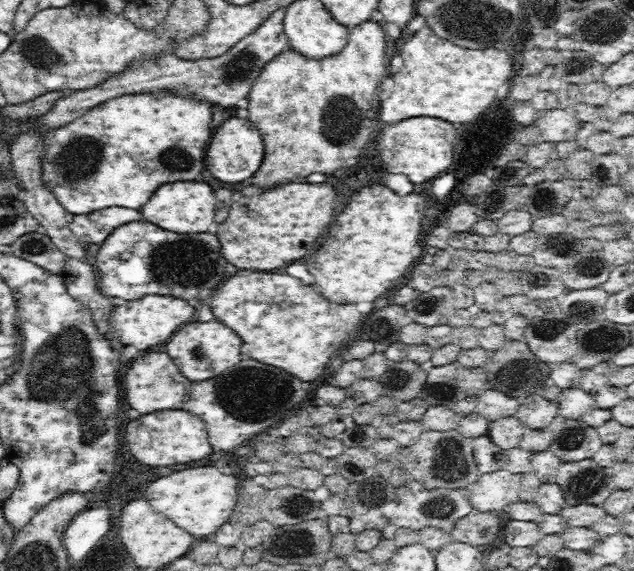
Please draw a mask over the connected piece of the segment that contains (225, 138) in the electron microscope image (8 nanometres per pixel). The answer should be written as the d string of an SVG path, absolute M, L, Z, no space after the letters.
M230 118L214 132L206 152L206 166L214 174L214 178L222 182L242 182L254 176L254 172L262 164L262 158L264 158L264 144L256 126L250 120Z

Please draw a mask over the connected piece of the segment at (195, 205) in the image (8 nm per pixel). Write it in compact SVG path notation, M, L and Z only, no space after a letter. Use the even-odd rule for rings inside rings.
M172 182L160 186L156 194L142 206L142 214L148 222L158 224L164 230L184 233L203 233L214 222L216 212L216 192L208 182Z

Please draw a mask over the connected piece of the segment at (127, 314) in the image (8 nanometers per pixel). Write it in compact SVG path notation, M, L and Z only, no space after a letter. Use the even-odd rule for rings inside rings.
M144 296L134 302L124 302L116 306L116 310L110 316L112 330L118 332L118 338L124 344L134 344L138 350L146 350L150 346L156 346L160 342L170 340L170 336L178 330L178 326L192 322L194 320L194 308L184 302L182 298L172 298L172 296Z

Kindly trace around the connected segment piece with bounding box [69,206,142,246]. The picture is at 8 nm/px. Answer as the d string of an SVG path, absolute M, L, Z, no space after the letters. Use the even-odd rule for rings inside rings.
M115 206L88 214L70 216L69 227L82 246L88 243L101 245L108 234L120 224L134 222L134 220L142 220L142 214L138 210Z

